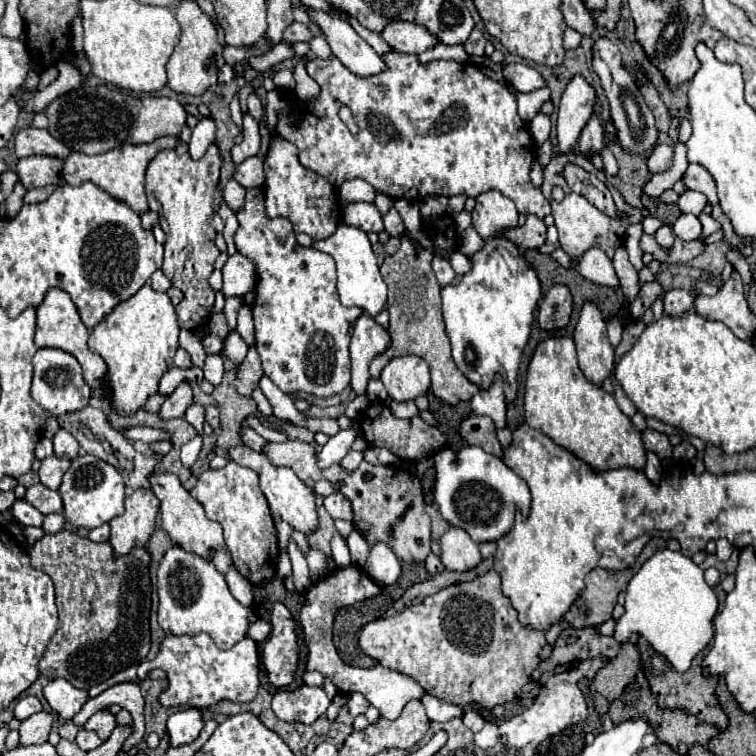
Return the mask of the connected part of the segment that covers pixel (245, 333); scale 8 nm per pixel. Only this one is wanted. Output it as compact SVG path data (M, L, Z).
M243 304L243 308L239 310L239 316L237 316L237 332L239 332L241 338L247 342L247 346L253 346L253 344L255 344L251 304Z

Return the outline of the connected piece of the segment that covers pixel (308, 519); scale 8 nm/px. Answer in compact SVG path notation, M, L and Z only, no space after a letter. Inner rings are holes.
M237 446L229 450L229 458L235 460L241 466L247 466L251 470L255 470L259 474L259 482L261 482L261 492L265 494L269 508L273 512L273 516L277 516L279 520L285 520L293 530L299 530L303 534L313 534L319 528L319 516L315 510L315 498L309 486L305 486L297 474L291 468L277 468L269 462L269 458L263 452L253 452L247 446Z

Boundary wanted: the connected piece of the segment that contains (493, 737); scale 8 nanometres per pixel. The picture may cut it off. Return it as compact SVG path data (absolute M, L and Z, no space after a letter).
M487 722L487 724L483 726L483 730L481 730L481 732L477 732L477 734L473 736L473 742L475 742L479 748L483 748L483 750L493 748L493 746L499 742L497 724Z

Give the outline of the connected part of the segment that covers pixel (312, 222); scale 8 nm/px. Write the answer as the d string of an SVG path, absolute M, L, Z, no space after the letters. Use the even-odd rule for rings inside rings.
M275 136L265 156L265 212L269 218L287 218L295 234L309 234L313 240L329 238L337 220L341 220L341 206L337 204L335 188L317 172L307 170L299 162L299 150L289 140Z

